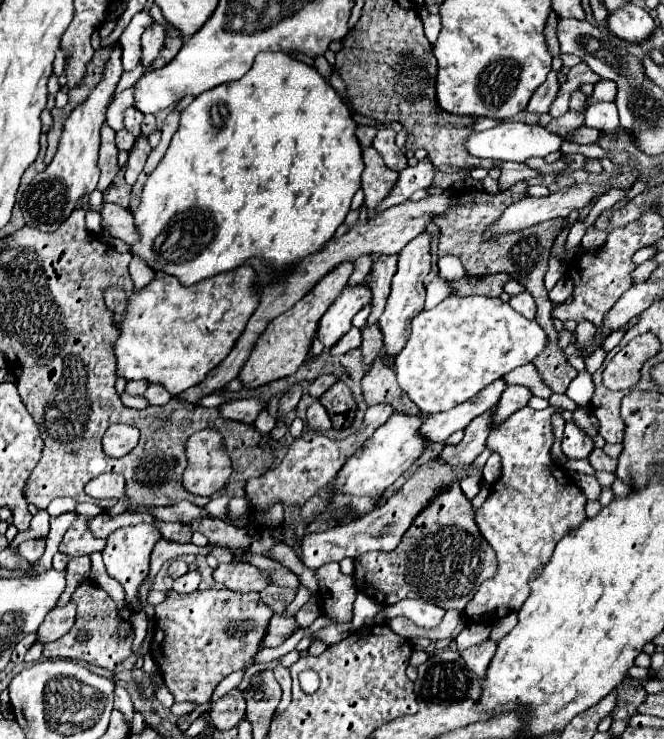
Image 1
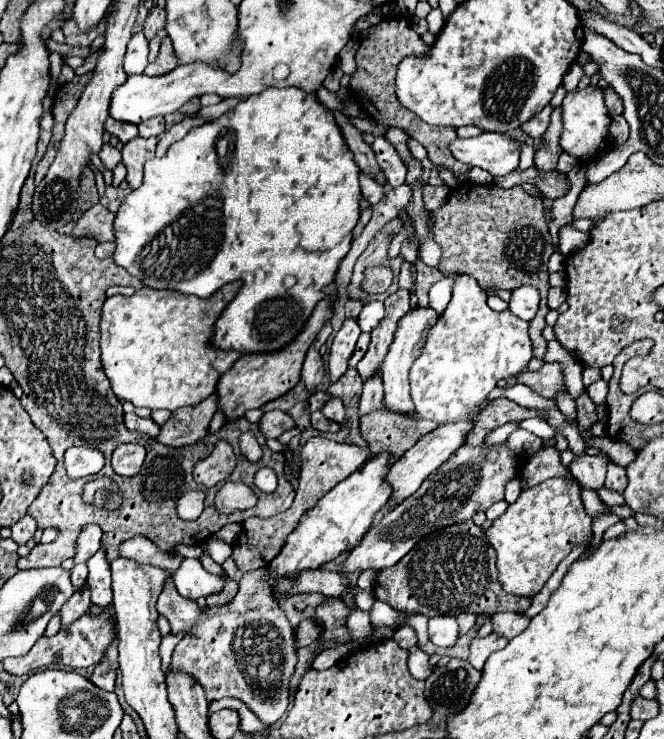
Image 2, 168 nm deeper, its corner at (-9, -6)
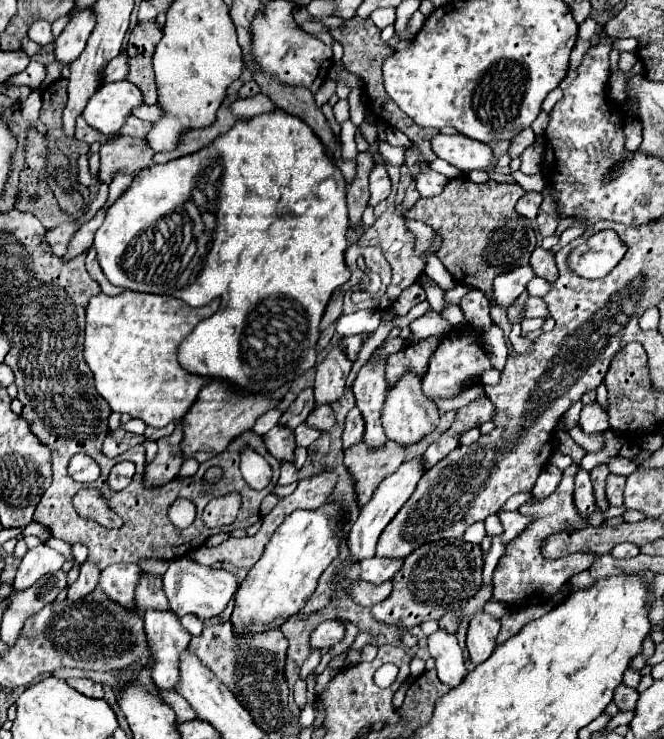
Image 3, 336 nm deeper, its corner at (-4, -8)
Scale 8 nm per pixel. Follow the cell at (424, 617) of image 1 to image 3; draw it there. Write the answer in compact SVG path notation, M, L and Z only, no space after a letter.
M435 631L429 635L429 653L435 659L435 669L439 675L439 681L457 687L467 675L467 669L463 665L463 655L457 645L457 637L447 631Z

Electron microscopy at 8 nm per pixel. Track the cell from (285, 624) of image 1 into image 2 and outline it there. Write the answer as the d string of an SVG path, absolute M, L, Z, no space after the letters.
M306 619L296 627L296 647L310 645L320 635L320 627L314 623L314 619Z

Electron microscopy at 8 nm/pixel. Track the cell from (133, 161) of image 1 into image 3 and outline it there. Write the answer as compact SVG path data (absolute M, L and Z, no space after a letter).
M117 135L107 143L103 143L99 155L101 155L99 181L103 183L111 183L115 169L125 169L131 173L143 165L149 165L153 157L151 149L143 139L123 135Z

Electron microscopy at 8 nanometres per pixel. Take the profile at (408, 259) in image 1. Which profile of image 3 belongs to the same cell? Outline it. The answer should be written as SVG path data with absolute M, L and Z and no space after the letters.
M407 371L395 387L389 387L387 401L383 407L383 427L391 441L407 447L417 441L421 441L425 435L435 431L439 427L439 411L437 407L427 401L427 397L421 391L421 379L415 377L413 371Z

